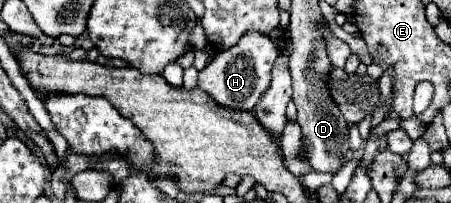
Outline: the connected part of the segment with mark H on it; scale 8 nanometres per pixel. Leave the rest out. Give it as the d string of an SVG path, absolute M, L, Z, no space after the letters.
M257 31L245 33L237 45L223 49L215 55L215 59L199 71L199 87L207 91L217 103L231 109L247 109L251 111L265 89L269 87L269 71L277 59L277 47L269 35L261 35Z

